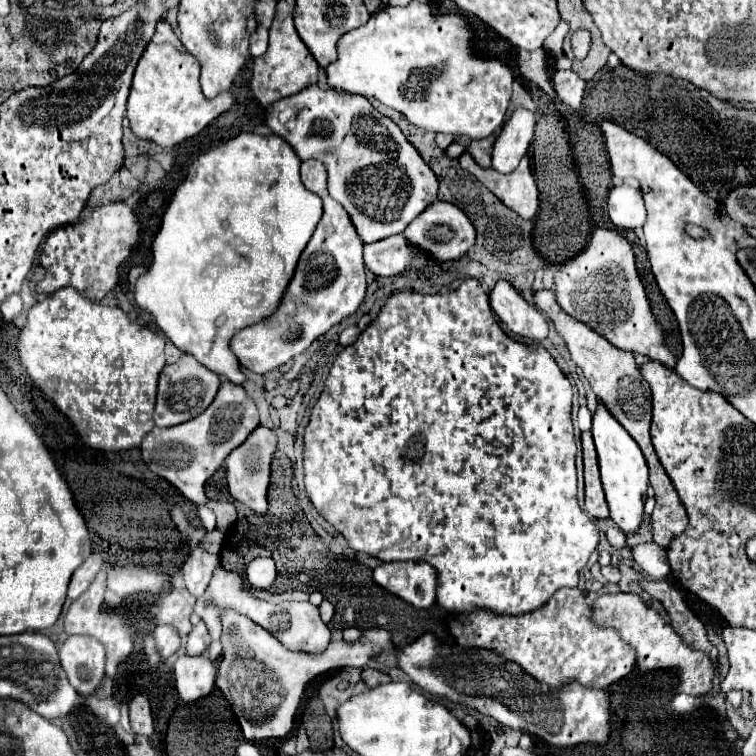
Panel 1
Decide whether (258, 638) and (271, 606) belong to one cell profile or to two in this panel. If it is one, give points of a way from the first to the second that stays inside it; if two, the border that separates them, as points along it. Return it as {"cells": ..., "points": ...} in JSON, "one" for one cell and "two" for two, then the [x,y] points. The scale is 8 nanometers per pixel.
{"cells":"two","points":[[222,615],[223,610],[237,611],[240,615],[251,619],[260,627],[266,629],[266,631],[270,631],[288,649],[311,653]]}

